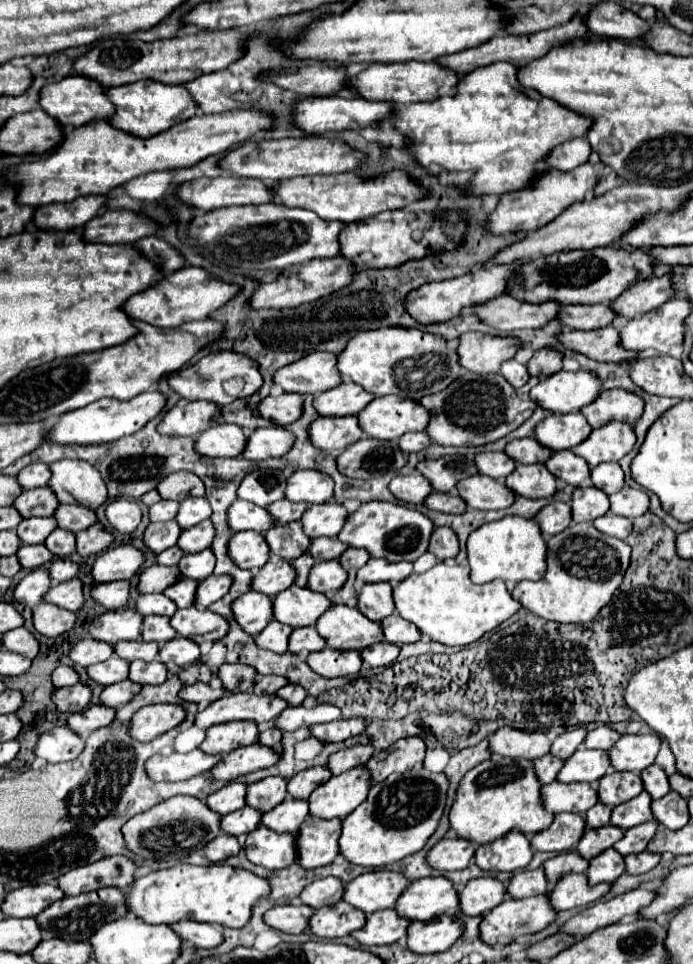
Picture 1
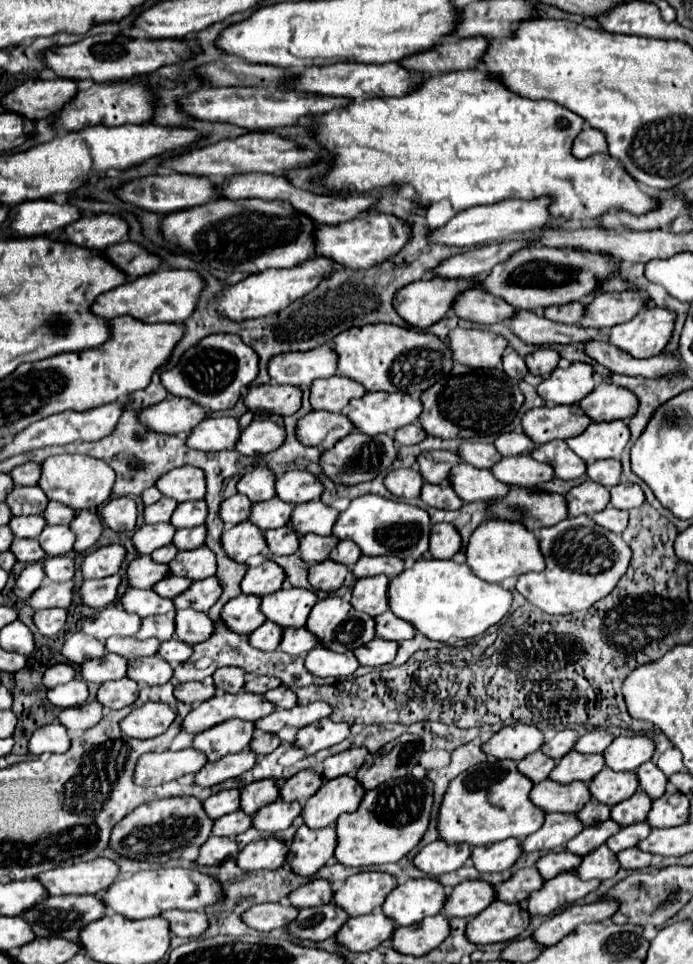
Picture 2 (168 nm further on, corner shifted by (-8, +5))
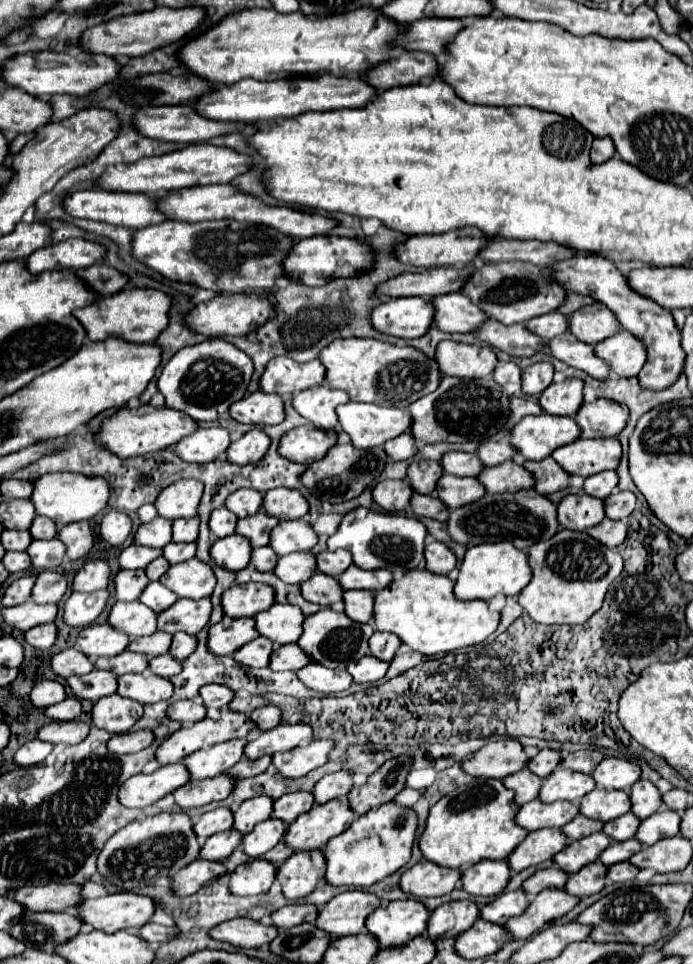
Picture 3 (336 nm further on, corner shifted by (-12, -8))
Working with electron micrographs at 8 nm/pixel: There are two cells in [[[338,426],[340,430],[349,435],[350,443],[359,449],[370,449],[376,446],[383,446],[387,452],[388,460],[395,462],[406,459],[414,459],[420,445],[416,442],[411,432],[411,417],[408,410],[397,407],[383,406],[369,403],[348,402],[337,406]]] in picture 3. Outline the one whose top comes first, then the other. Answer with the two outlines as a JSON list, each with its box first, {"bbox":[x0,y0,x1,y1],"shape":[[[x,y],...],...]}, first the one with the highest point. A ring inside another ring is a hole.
[{"bbox":[337,402,413,449],"shape":[[[348,402],[337,406],[338,426],[349,435],[350,443],[359,449],[384,446],[387,441],[411,431],[413,417],[408,410],[369,403]]]},{"bbox":[383,431,420,462],"shape":[[[407,431],[387,441],[383,449],[387,452],[388,460],[399,462],[406,459],[414,459],[415,455],[420,451],[420,445],[416,442],[412,432]]]}]

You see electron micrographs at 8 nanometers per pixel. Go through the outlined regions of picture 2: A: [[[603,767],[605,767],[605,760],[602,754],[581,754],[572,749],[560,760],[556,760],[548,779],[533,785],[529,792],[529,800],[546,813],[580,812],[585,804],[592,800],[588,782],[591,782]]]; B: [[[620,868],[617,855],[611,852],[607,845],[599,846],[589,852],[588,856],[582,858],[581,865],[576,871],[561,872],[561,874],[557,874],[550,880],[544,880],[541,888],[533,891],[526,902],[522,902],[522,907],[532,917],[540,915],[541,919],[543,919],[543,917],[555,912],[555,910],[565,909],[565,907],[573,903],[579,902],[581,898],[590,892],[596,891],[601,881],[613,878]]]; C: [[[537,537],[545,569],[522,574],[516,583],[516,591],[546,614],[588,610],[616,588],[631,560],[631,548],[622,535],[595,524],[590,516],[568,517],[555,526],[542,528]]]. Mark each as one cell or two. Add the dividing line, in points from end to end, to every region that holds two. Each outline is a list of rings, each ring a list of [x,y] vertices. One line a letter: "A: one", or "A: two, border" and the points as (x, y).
A: two, border (548, 779), (550, 778), (558, 783), (568, 783), (575, 780), (587, 783)
B: two, border (576, 871), (584, 880), (596, 878), (600, 881)
C: one

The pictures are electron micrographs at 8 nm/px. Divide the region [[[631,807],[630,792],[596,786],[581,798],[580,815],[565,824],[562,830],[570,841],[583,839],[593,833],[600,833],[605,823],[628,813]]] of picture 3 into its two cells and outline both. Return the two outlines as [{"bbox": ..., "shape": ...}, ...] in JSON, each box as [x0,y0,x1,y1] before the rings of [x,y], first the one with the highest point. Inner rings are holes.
[{"bbox":[579,786,631,823],"shape":[[[599,786],[581,798],[579,803],[580,814],[603,823],[621,817],[621,814],[631,811],[631,807],[630,792]]]},{"bbox":[562,814,605,840],"shape":[[[580,814],[575,819],[569,821],[569,824],[565,824],[562,830],[565,832],[568,840],[578,840],[583,839],[583,837],[588,837],[593,833],[600,833],[605,826],[603,821],[598,821],[598,819],[590,819],[590,817],[585,817],[585,815]]]}]

